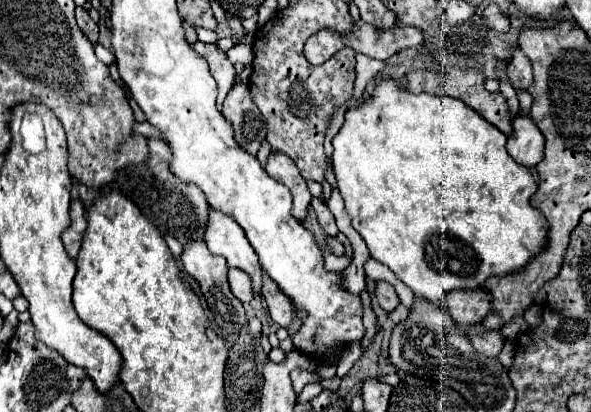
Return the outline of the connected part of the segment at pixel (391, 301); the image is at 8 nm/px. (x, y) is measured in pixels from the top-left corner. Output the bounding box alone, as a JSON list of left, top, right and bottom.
[375,282,399,312]

